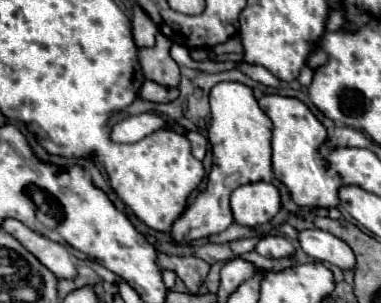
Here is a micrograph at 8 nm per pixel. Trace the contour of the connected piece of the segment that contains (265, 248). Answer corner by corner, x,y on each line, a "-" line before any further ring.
267,235
267,237
259,239
259,243
255,245
255,251
259,255
263,255
263,257
279,259
279,257
293,255
293,245
283,235

